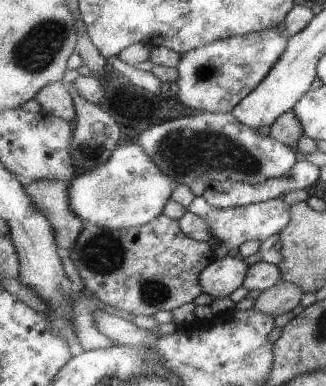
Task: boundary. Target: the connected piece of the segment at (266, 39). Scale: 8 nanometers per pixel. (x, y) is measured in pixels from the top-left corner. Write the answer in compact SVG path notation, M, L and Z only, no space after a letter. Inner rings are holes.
M273 28L221 39L182 55L183 60L178 66L179 102L204 113L232 113L270 74L272 66L286 52L290 38L287 30L280 32Z

